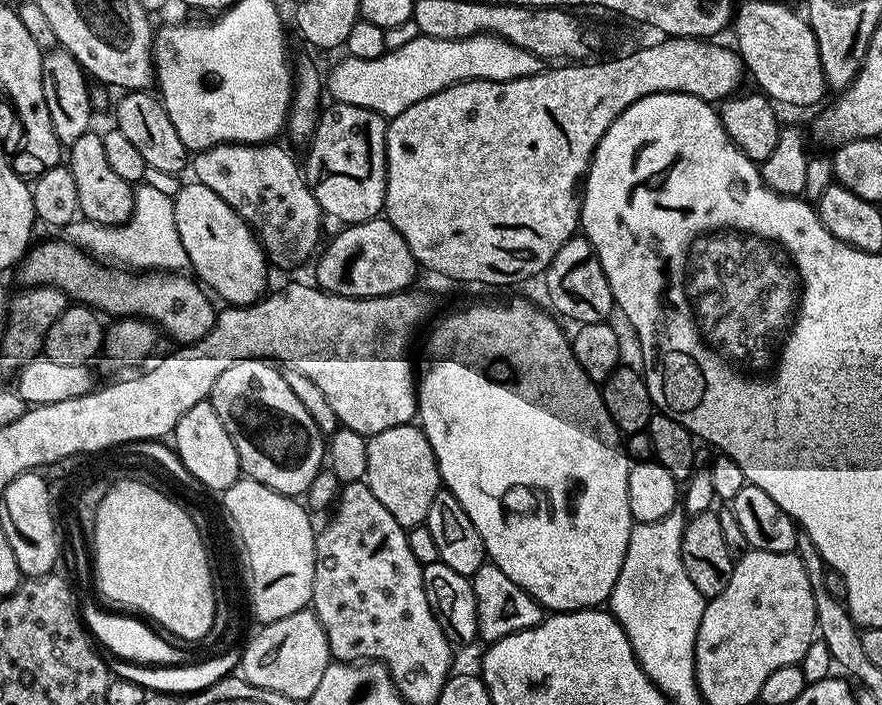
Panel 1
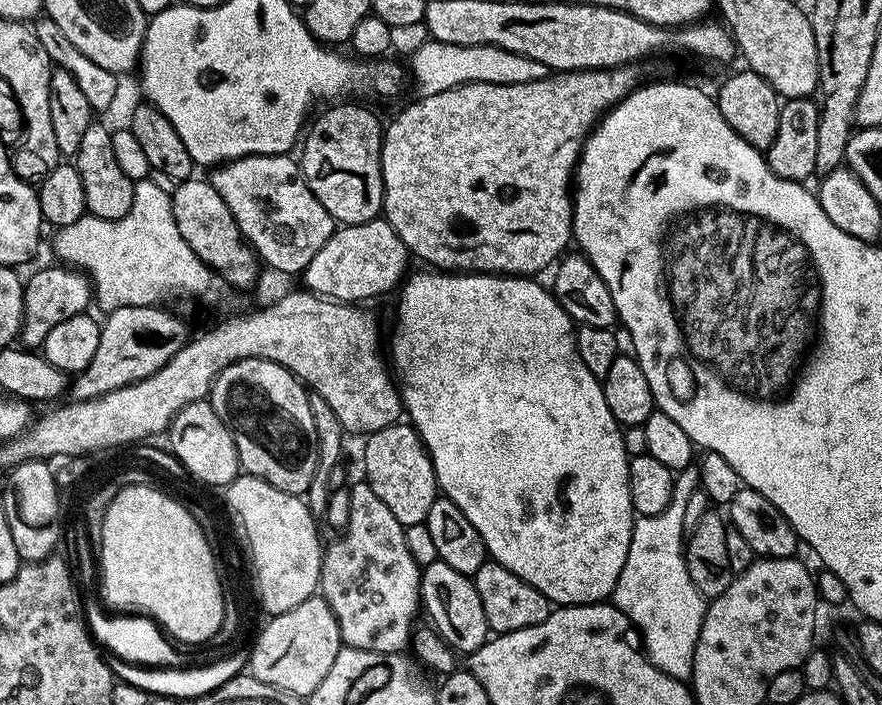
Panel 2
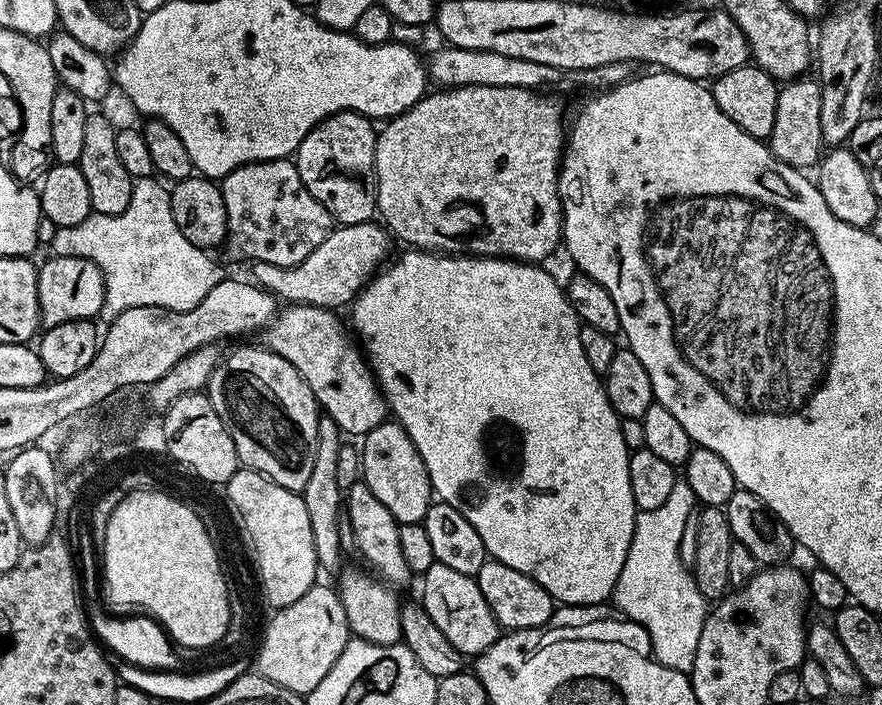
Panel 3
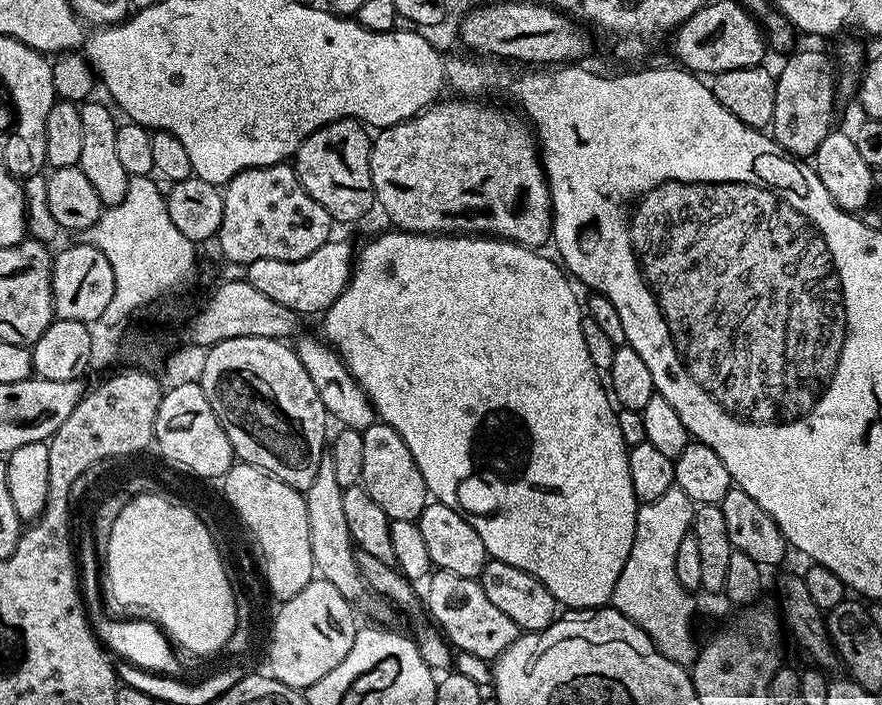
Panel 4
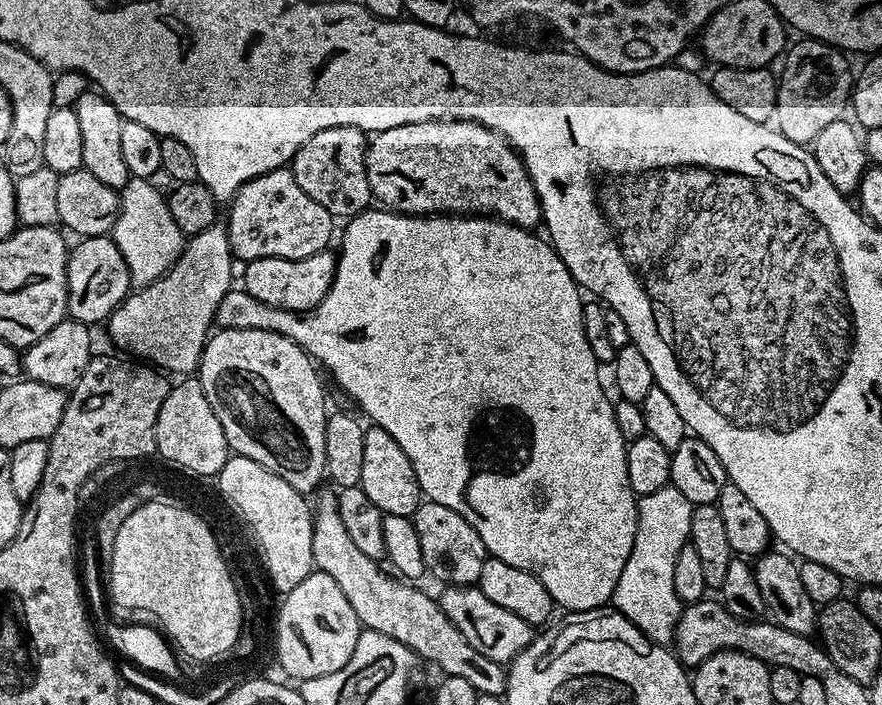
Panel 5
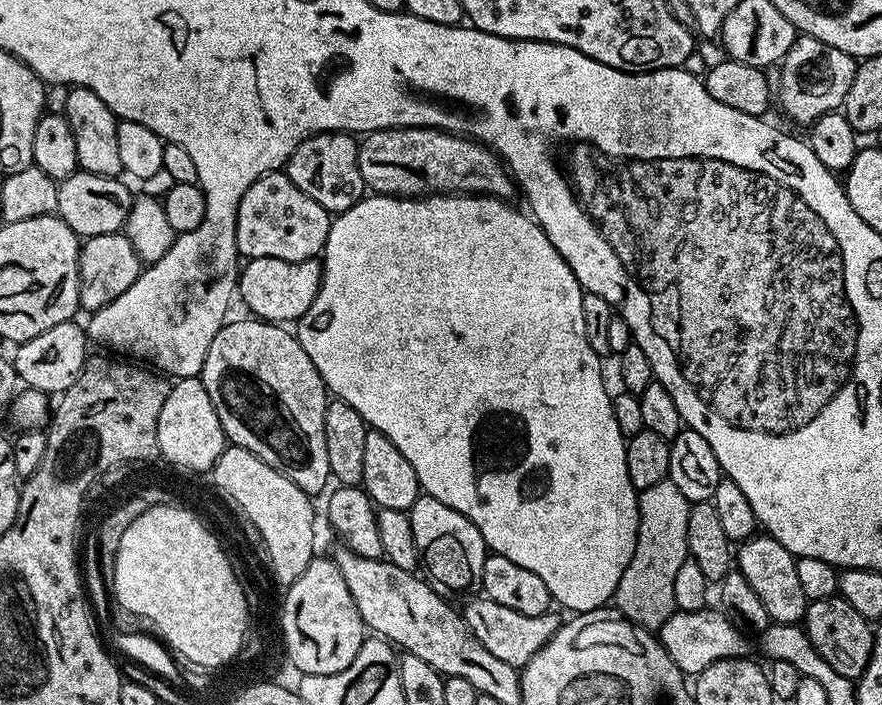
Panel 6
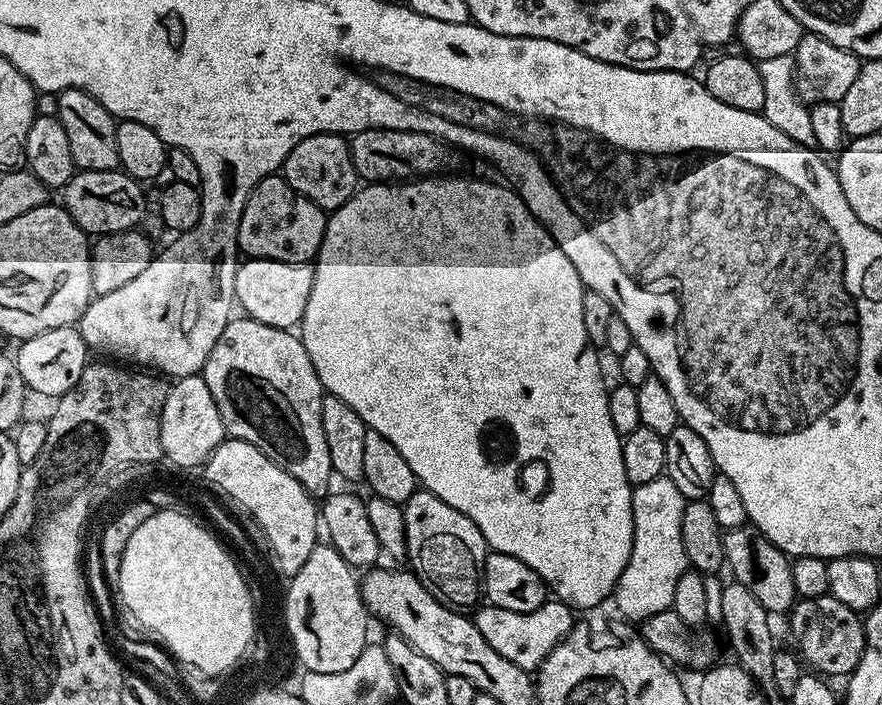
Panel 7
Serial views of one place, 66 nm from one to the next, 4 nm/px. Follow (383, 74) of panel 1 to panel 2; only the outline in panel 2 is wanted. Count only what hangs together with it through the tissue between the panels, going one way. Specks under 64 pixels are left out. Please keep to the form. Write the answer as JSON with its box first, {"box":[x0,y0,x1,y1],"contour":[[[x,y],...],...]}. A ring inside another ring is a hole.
{"box":[410,38,550,96],"contour":[[[431,38],[425,39],[425,44],[420,44],[412,52],[412,72],[410,68],[410,80],[416,83],[417,93],[420,96],[429,96],[430,94],[442,94],[442,90],[450,90],[459,84],[477,84],[478,82],[486,82],[487,84],[521,84],[522,82],[538,82],[542,78],[550,75],[550,70],[542,62],[534,62],[530,58],[522,58],[518,54],[514,54],[510,50],[502,50],[498,46],[454,46],[446,42],[438,42]]]}

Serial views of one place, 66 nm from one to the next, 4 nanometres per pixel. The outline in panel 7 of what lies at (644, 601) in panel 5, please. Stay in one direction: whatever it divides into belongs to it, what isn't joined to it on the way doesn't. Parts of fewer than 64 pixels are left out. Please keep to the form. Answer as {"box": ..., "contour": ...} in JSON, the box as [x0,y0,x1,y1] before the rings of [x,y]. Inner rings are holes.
{"box":[614,474,690,622],"contour":[[[667,474],[654,478],[654,482],[642,482],[633,487],[634,542],[630,562],[626,562],[626,570],[622,570],[622,578],[614,593],[616,608],[624,615],[621,617],[625,621],[643,622],[654,614],[671,609],[678,578],[690,568],[682,546],[682,510],[685,503],[682,490],[674,486]]]}

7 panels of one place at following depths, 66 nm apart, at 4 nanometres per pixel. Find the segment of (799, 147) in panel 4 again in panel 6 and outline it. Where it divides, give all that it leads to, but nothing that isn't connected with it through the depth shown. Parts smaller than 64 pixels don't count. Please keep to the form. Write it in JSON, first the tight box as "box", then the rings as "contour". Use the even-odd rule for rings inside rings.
{"box":[778,35,858,126],"contour":[[[797,35],[790,50],[785,54],[780,70],[778,84],[778,104],[796,124],[810,126],[827,112],[843,109],[846,94],[850,94],[850,82],[858,67],[857,57],[838,50],[838,46],[826,46],[813,36]]]}

